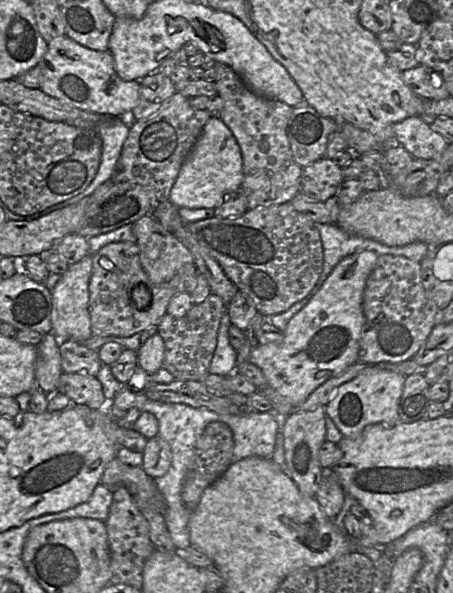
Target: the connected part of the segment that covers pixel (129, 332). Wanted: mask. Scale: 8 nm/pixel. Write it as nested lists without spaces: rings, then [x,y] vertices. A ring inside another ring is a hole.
[[[112,242],[103,246],[95,254],[92,255],[92,272],[89,281],[89,314],[91,321],[91,331],[94,336],[117,336],[130,337],[136,333],[141,333],[150,326],[158,326],[162,318],[167,314],[167,308],[171,298],[182,292],[192,293],[197,285],[198,270],[194,263],[184,265],[176,275],[168,282],[156,284],[150,281],[148,275],[142,268],[140,262],[140,248],[134,242]],[[102,257],[108,258],[113,263],[110,270],[104,269],[99,260]],[[145,284],[152,294],[152,302],[148,309],[139,310],[135,307],[131,300],[132,289],[137,285]]]

